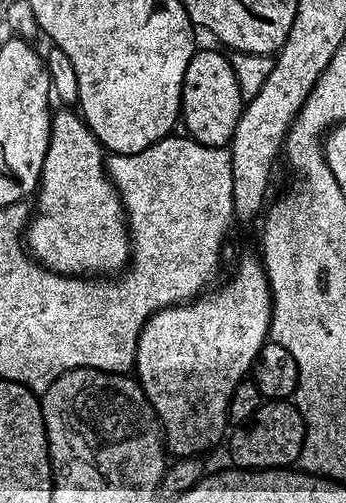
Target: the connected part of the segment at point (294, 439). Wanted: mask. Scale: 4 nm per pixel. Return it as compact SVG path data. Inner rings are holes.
M264 401L259 406L257 413L248 423L242 424L239 431L231 439L231 459L236 468L249 471L269 471L272 469L287 469L298 464L299 454L305 441L307 427L303 423L303 414L299 412L298 406L291 401Z

